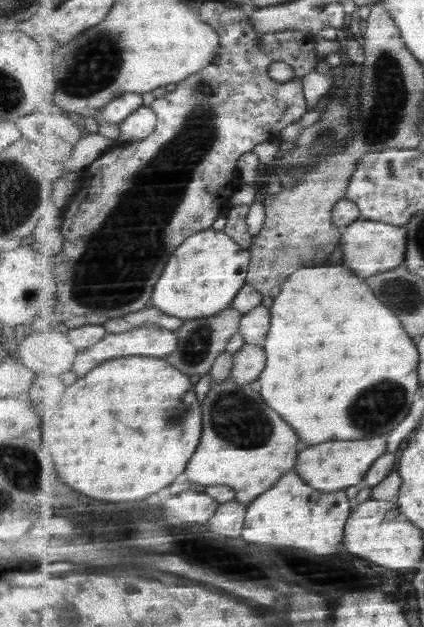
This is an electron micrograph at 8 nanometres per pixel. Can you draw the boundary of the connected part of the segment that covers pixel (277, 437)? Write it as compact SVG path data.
M231 376L225 383L219 385L212 384L211 389L204 401L205 433L202 445L198 452L194 454L188 466L186 474L191 478L191 483L201 484L201 486L227 485L237 491L236 500L244 505L250 505L258 500L262 494L278 484L288 472L291 472L298 465L299 442L302 438L291 424L283 420L283 416L273 410L263 398L260 380L251 385L237 385Z

